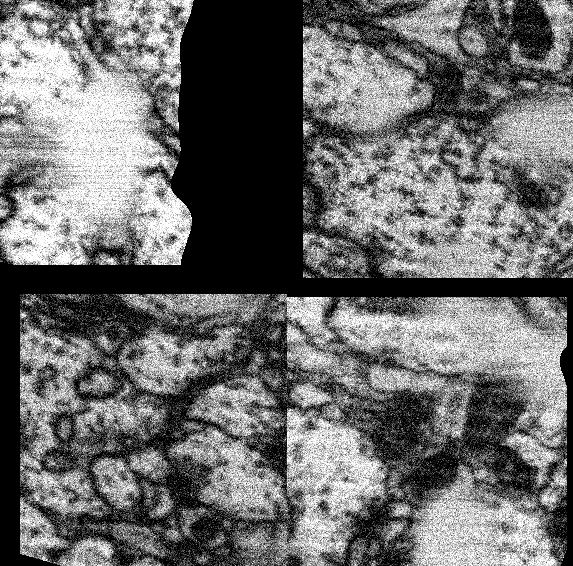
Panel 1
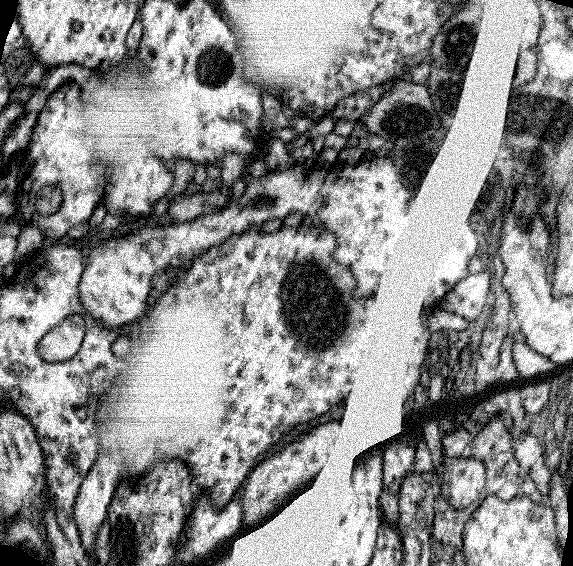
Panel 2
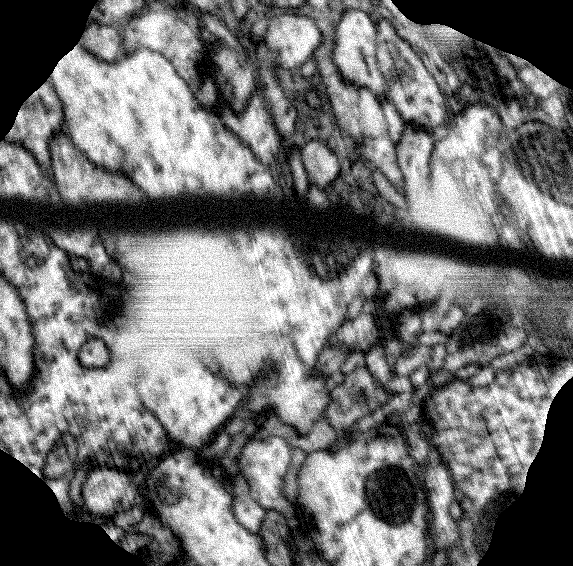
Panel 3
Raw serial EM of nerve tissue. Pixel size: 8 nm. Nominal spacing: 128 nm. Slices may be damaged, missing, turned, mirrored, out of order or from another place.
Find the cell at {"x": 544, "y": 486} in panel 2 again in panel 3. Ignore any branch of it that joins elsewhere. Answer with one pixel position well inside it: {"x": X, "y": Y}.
{"x": 354, "y": 53}

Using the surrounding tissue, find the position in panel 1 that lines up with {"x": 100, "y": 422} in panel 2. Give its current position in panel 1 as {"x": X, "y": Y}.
{"x": 45, "y": 316}

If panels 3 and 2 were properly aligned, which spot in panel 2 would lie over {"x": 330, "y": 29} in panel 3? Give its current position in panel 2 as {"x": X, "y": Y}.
{"x": 500, "y": 457}

